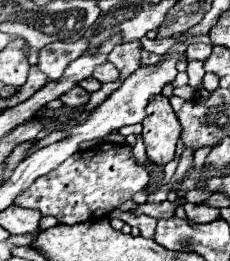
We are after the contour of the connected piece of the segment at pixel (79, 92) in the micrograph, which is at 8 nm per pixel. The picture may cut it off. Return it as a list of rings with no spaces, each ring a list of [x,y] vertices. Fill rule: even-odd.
[[[74,86],[72,90],[68,90],[68,92],[64,92],[58,100],[62,100],[66,106],[72,106],[72,108],[82,108],[84,104],[88,104],[88,100],[90,100],[90,94],[84,90],[84,88],[80,88],[80,86]]]

